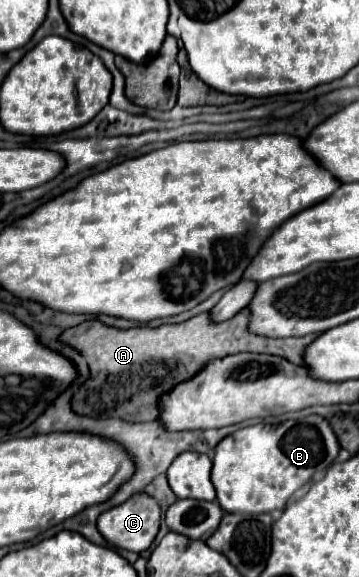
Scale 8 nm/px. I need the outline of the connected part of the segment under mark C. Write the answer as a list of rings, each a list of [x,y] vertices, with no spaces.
[[[139,493],[139,495],[133,495],[131,499],[127,499],[127,503],[121,503],[119,507],[111,507],[109,511],[103,511],[97,519],[97,529],[115,547],[141,553],[151,547],[151,543],[159,531],[159,521],[161,521],[159,503],[151,495]]]

